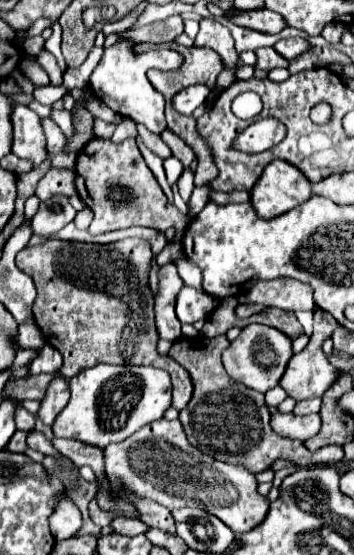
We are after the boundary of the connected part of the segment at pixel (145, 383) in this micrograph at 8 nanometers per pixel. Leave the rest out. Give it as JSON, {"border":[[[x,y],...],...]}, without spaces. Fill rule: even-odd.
{"border":[[[106,365],[90,367],[80,371],[68,381],[72,397],[68,405],[60,411],[58,421],[52,429],[56,437],[68,437],[96,447],[106,447],[110,443],[120,443],[130,437],[146,423],[164,417],[172,403],[170,375],[164,369],[150,365]]]}

